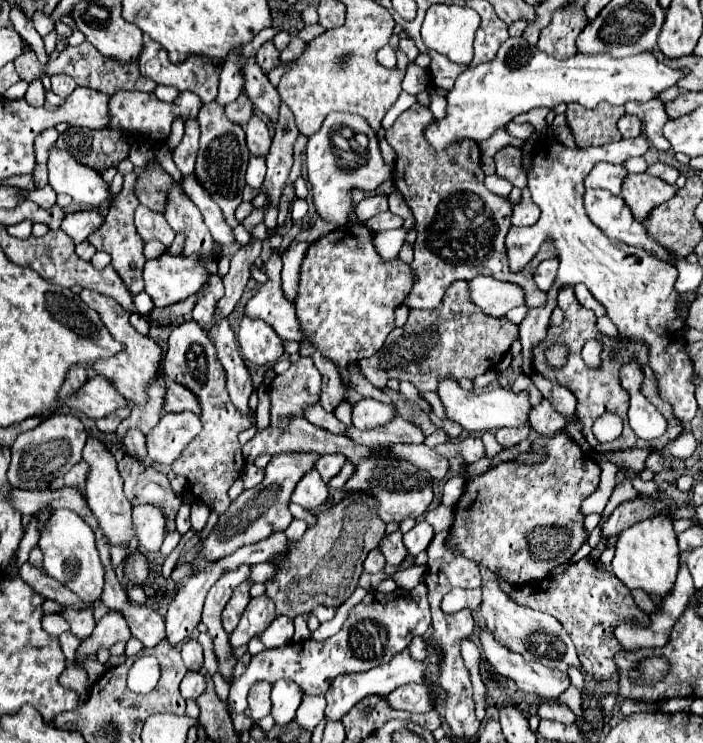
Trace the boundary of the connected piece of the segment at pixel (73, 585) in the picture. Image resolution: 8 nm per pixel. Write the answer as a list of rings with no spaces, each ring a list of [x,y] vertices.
[[[55,509],[51,519],[47,521],[45,529],[41,531],[39,537],[39,547],[43,551],[43,567],[45,573],[59,583],[67,585],[75,595],[79,595],[81,601],[97,601],[101,599],[103,593],[103,583],[105,583],[105,567],[101,563],[99,551],[97,551],[97,541],[93,529],[73,511],[69,509]]]

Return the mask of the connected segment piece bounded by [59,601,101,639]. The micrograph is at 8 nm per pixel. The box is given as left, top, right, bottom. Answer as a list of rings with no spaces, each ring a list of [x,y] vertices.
[[[101,601],[93,603],[91,609],[71,609],[71,607],[63,607],[63,611],[59,615],[63,615],[67,619],[67,623],[71,625],[71,633],[75,633],[79,639],[85,639],[87,635],[91,635],[95,621],[93,621],[93,609],[99,605]]]

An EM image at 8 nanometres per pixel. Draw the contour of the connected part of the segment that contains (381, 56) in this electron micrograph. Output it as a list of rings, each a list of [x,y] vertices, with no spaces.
[[[385,45],[385,47],[377,53],[377,61],[379,61],[383,67],[387,67],[387,69],[395,69],[395,63],[397,63],[395,51],[393,51],[389,45]]]

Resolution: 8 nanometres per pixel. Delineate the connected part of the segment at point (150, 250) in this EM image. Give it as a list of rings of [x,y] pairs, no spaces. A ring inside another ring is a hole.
[[[149,241],[149,243],[145,243],[145,257],[147,259],[157,259],[157,257],[161,257],[165,253],[165,245],[163,243],[159,243],[159,241]]]

